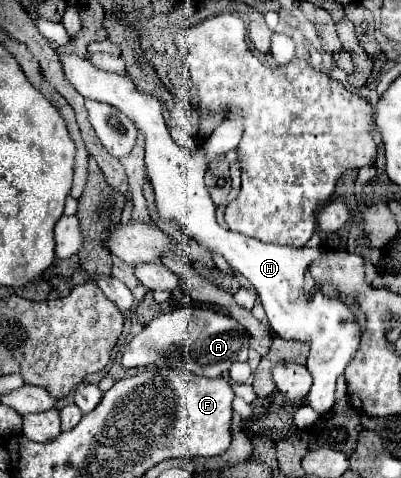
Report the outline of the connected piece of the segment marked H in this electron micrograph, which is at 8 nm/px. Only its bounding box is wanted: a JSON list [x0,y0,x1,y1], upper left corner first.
[54,46,360,414]

